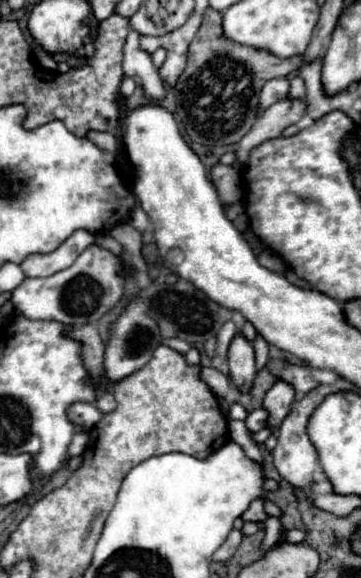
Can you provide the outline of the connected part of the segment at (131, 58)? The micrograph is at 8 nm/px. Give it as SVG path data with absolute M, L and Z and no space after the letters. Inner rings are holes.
M131 30L125 46L123 46L123 72L131 76L149 100L161 100L165 96L165 88L157 68L151 62L151 56L139 46L139 32Z

